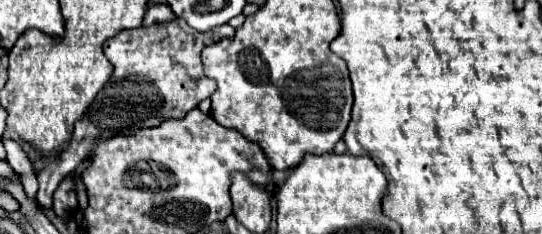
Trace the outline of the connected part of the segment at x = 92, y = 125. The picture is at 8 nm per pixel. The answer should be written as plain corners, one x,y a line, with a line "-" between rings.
175,18
165,24
123,30
117,36
109,38
105,42
105,56
115,66
115,72
93,100
85,118
75,124
73,140
69,148
61,152
59,164
49,164
41,172
37,172
39,206
43,206
45,210
51,208
55,188
61,184
63,178
79,170
95,144
111,140
115,134
135,134
137,128
157,126
163,120
185,118
185,114
197,108
201,100
209,98
215,92
215,80
203,74
201,52
205,46
211,46
217,40
233,34
235,30
227,24
209,32
193,32
193,28
185,24
185,20

